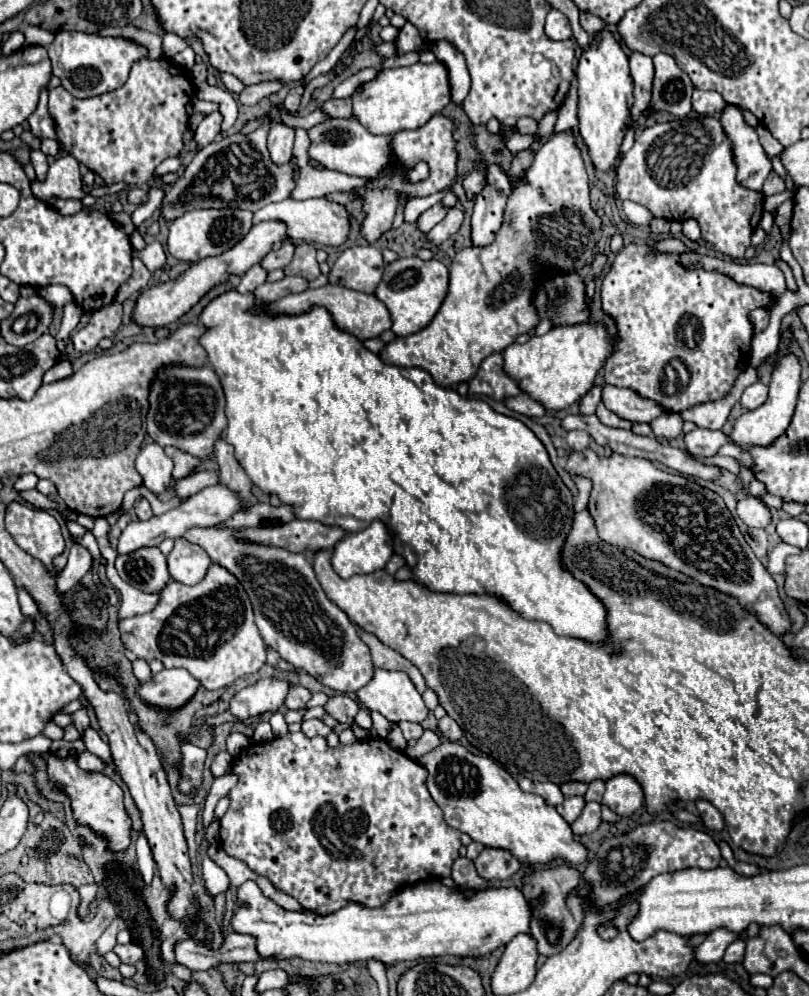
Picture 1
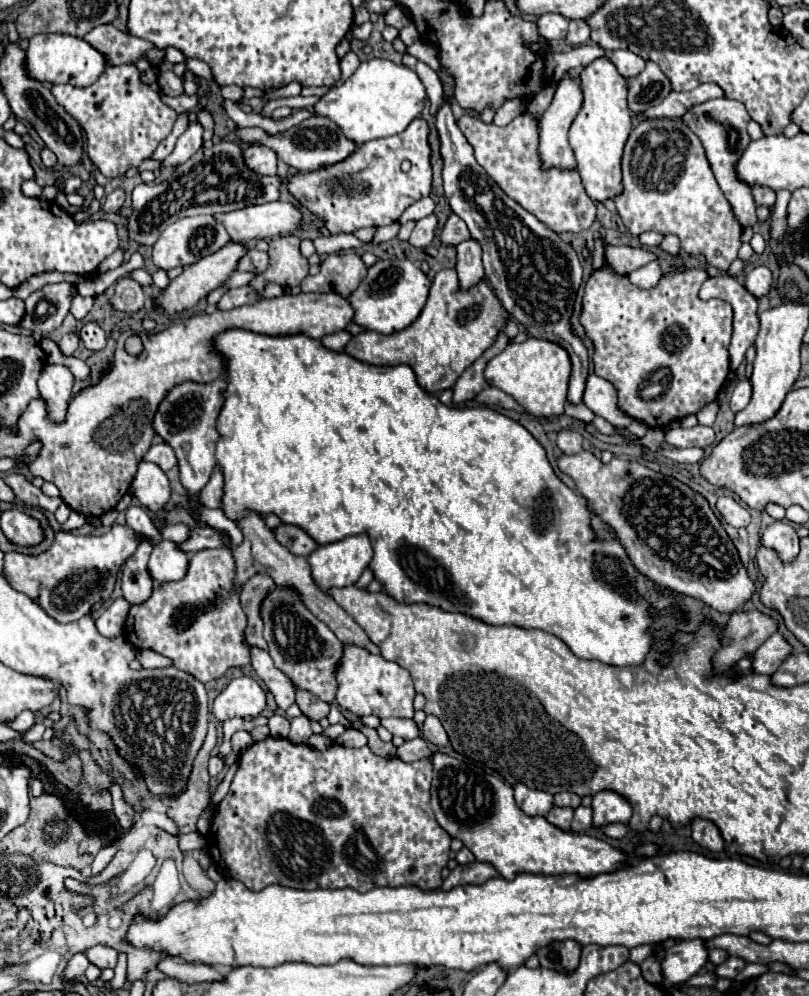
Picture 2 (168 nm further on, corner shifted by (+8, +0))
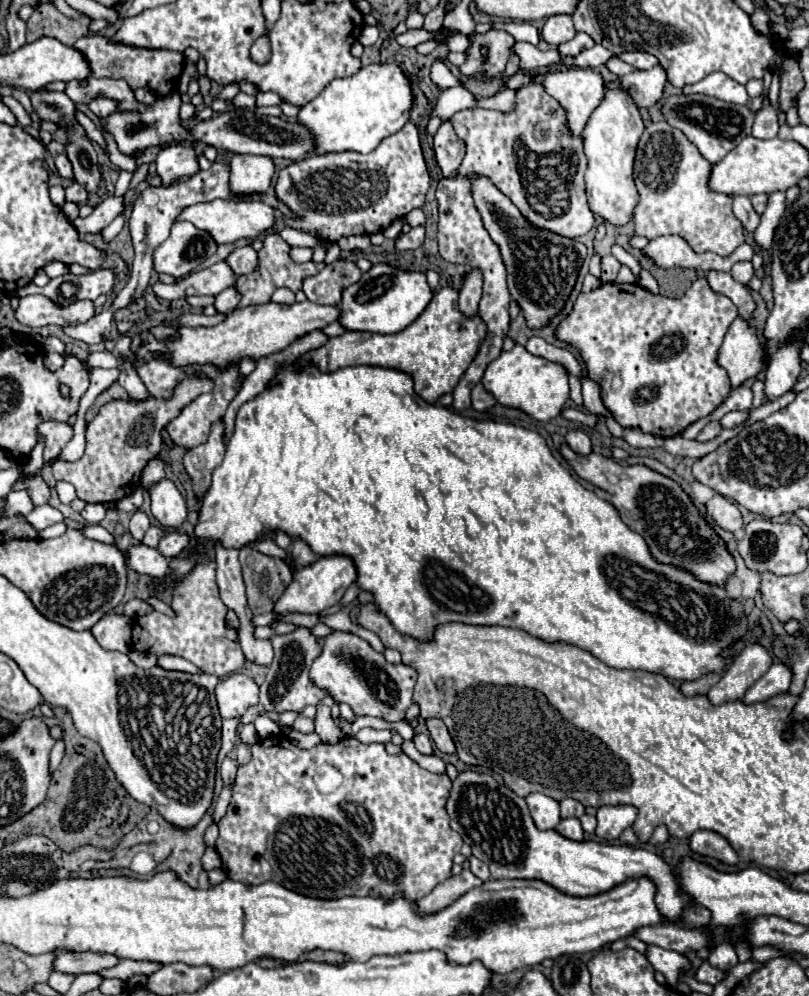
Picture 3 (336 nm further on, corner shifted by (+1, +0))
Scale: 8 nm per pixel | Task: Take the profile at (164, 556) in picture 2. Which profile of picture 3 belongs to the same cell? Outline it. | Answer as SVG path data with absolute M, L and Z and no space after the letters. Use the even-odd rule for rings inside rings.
M144 544L130 546L128 550L128 566L134 568L138 574L148 574L152 578L164 578L168 576L172 558L166 558L156 548L148 548Z

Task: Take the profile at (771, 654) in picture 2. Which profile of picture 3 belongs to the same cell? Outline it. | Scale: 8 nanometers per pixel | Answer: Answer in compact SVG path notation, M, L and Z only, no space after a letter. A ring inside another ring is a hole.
M748 644L736 662L726 670L722 680L714 684L708 692L712 704L724 704L730 700L740 700L746 690L772 666L774 656L760 644Z

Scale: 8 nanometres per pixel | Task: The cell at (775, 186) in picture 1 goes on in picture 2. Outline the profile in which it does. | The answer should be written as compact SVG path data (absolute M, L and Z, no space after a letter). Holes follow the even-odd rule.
M755 186L751 188L751 194L753 194L753 200L757 206L767 206L767 208L773 208L775 206L775 192L771 188L761 188L761 186Z

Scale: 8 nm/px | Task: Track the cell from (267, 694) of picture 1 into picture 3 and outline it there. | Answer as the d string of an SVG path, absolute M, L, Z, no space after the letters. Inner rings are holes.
M232 674L216 686L216 700L222 718L240 718L250 706L260 702L260 688L252 678Z

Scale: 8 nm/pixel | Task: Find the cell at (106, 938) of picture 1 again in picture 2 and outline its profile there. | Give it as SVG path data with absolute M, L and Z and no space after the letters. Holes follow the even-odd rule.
M75 954L75 956L67 962L65 970L61 972L61 978L63 978L63 980L79 978L79 976L87 970L87 966L89 966L89 960L85 958L85 954Z

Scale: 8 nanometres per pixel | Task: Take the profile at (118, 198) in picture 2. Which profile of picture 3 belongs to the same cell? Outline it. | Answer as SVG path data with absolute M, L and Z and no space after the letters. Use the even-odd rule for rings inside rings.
M108 196L96 206L96 210L88 218L76 218L72 220L72 224L80 234L88 232L96 234L102 232L122 212L124 212L124 196Z

